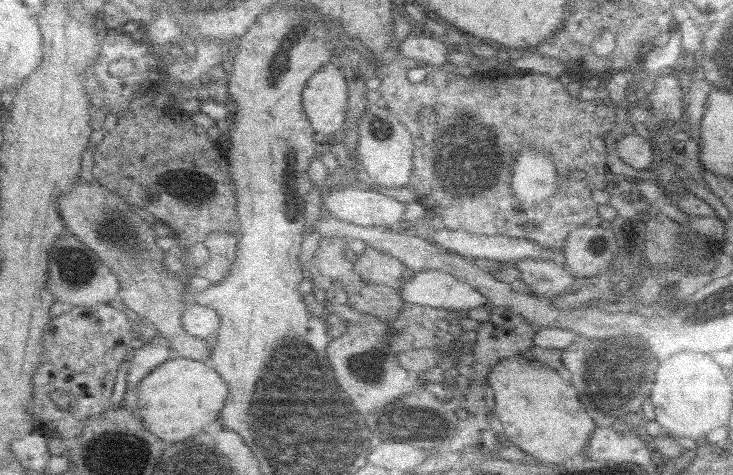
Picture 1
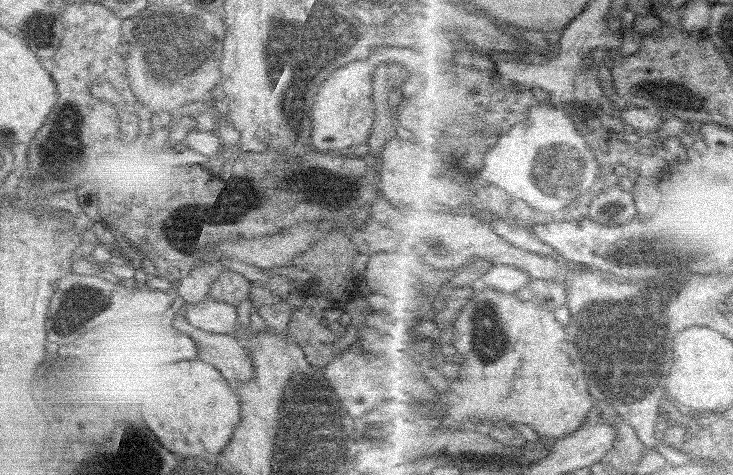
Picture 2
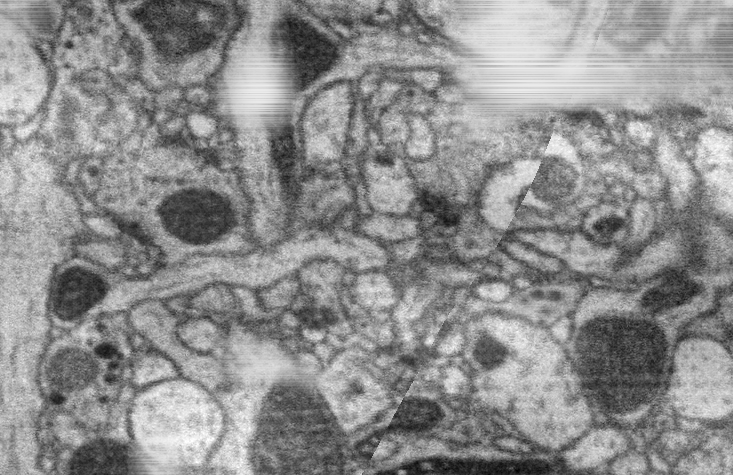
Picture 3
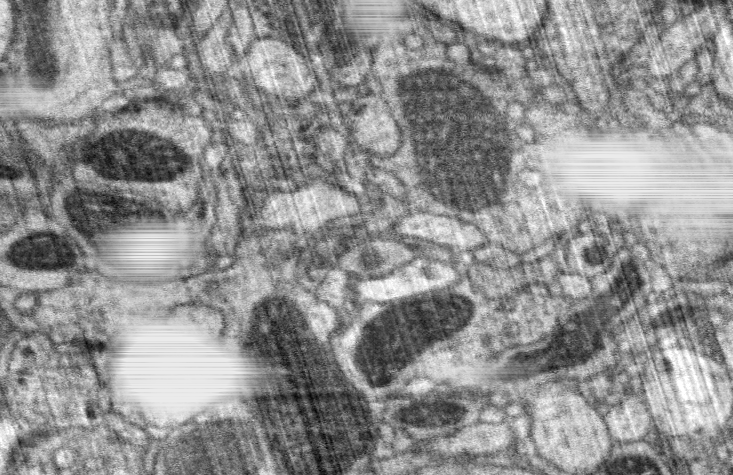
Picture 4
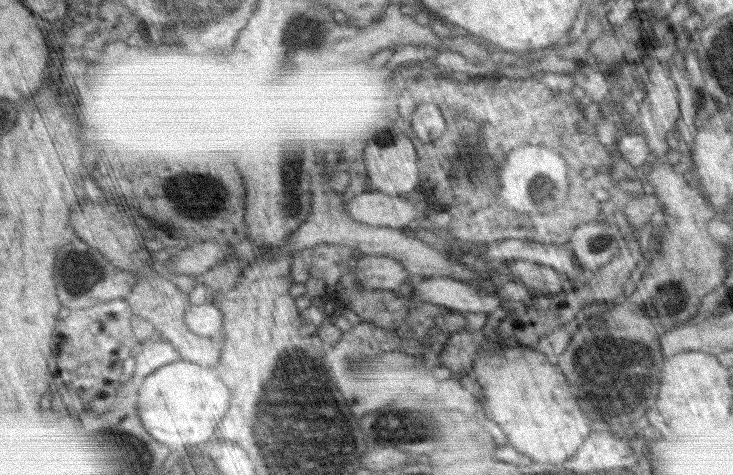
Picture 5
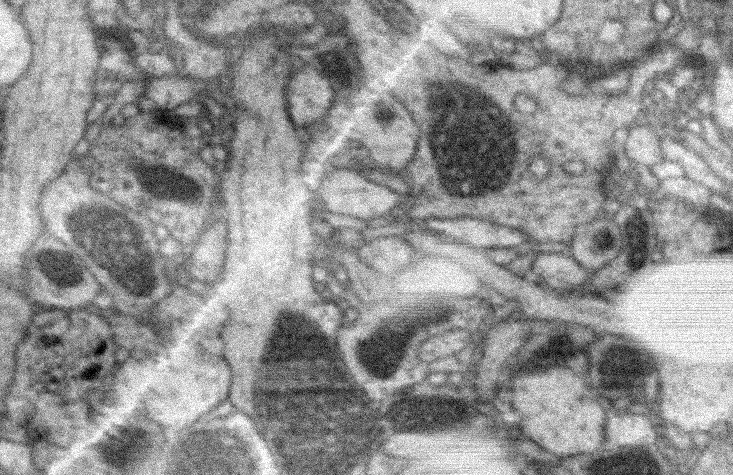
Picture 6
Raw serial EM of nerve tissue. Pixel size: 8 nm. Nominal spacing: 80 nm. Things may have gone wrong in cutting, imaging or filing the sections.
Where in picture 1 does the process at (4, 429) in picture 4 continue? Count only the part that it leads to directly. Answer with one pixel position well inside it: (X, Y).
(33, 450)

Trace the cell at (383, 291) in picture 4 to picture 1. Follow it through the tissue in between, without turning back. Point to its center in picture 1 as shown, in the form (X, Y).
(434, 289)

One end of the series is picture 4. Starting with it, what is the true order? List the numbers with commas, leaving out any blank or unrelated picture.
4, 6, 1, 5, 3, 2

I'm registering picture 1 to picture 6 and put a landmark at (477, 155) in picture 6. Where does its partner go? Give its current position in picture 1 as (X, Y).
(469, 163)

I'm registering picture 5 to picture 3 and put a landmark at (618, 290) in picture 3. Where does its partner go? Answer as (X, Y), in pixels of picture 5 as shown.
(611, 304)

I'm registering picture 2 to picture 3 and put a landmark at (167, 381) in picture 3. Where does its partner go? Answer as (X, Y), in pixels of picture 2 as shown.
(180, 361)

